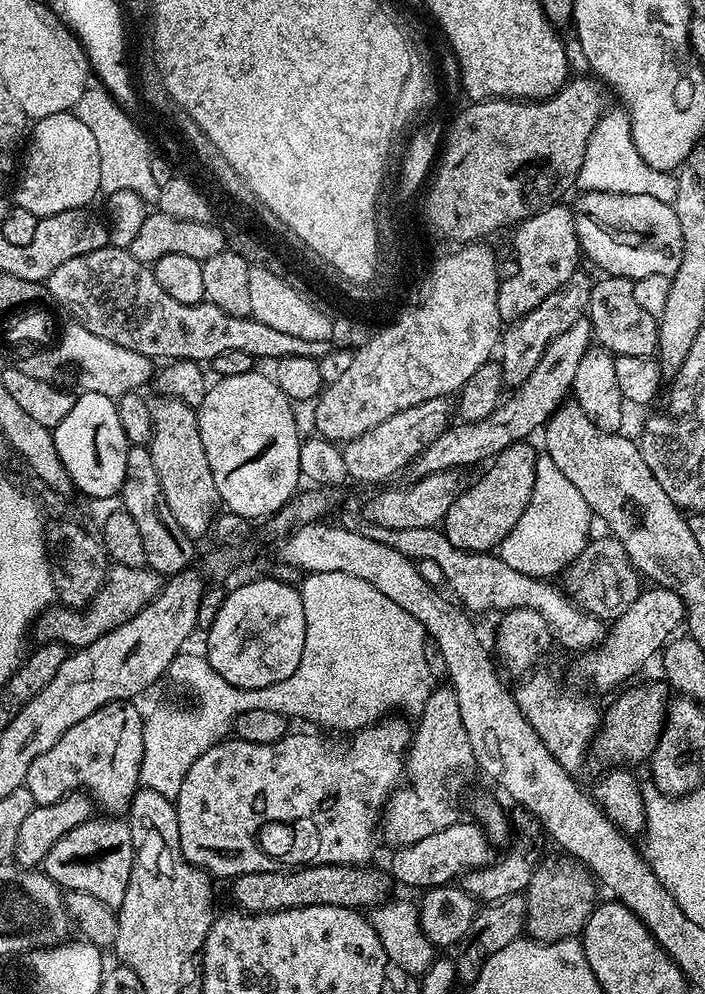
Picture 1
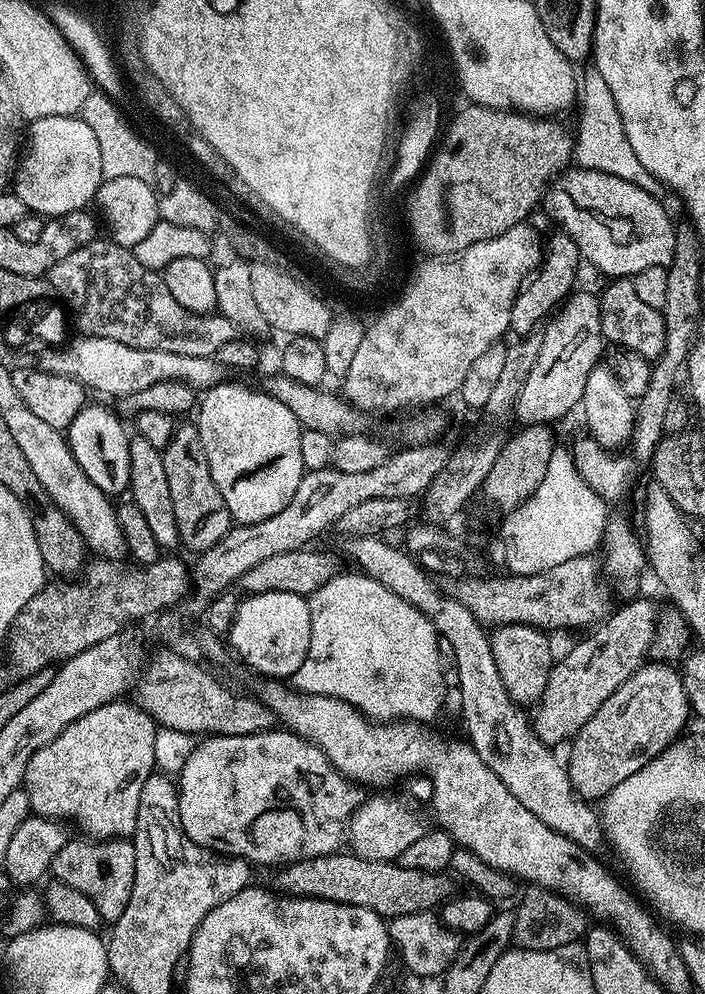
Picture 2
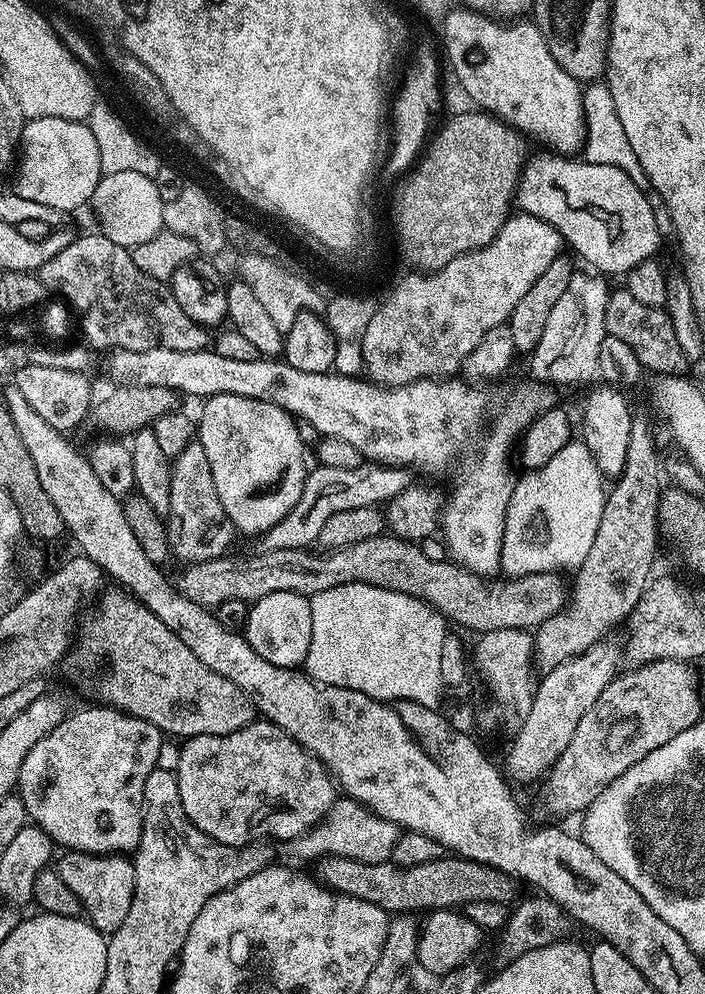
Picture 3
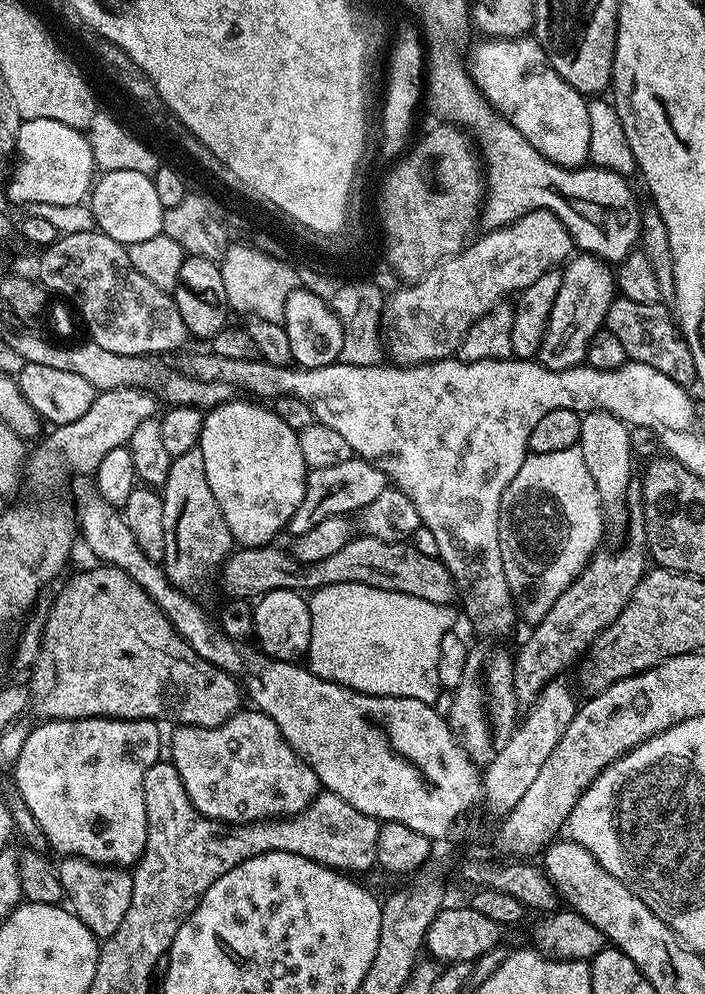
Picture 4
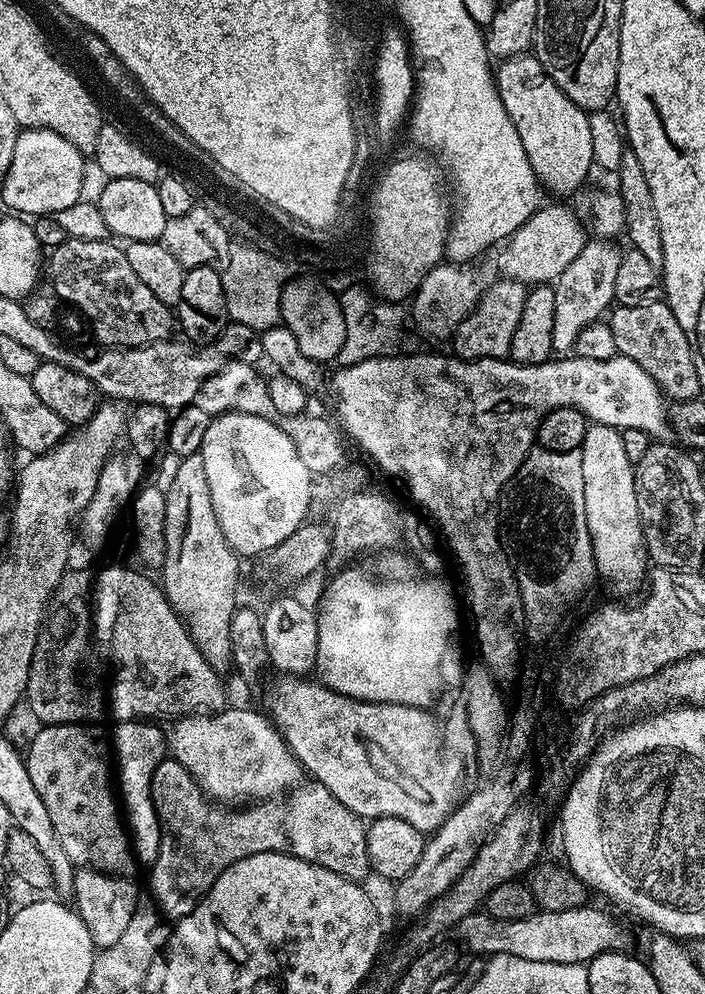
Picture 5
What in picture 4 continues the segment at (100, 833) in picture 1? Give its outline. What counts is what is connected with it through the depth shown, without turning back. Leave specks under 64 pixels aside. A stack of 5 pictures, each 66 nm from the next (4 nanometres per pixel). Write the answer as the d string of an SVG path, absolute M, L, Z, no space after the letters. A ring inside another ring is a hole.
M64 856L61 861L58 875L71 911L97 938L113 936L118 926L122 926L126 910L130 910L130 898L134 894L131 871L124 866L96 864L81 856Z

